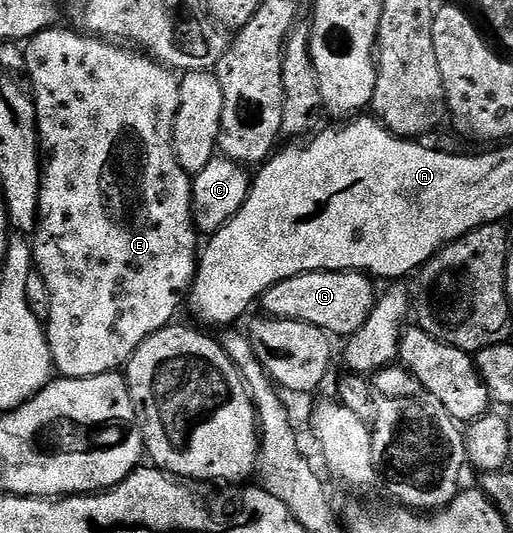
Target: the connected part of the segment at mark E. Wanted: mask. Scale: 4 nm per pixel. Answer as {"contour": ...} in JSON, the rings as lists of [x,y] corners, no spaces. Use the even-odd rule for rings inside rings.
{"contour":[[[52,26],[38,32],[36,36],[32,36],[26,41],[25,51],[27,53],[27,70],[26,75],[31,76],[31,84],[35,87],[33,91],[33,103],[35,105],[35,124],[39,127],[39,154],[41,160],[41,175],[39,178],[39,219],[35,225],[33,233],[33,251],[35,253],[34,271],[41,274],[41,278],[45,278],[45,286],[49,286],[49,314],[45,321],[45,331],[47,341],[51,347],[51,358],[53,368],[60,377],[69,380],[84,380],[85,378],[93,378],[97,374],[105,374],[106,372],[114,372],[122,369],[130,360],[131,356],[137,350],[137,346],[141,346],[141,342],[145,342],[145,338],[149,338],[153,334],[157,334],[161,329],[168,327],[172,323],[171,320],[175,316],[175,311],[179,307],[184,307],[185,301],[188,299],[191,286],[195,283],[195,269],[197,261],[201,255],[201,236],[195,231],[195,223],[193,222],[193,214],[191,213],[191,181],[192,177],[187,175],[187,171],[177,162],[175,151],[171,145],[171,127],[175,121],[177,114],[177,106],[179,105],[179,82],[180,77],[176,75],[170,68],[160,64],[157,60],[152,60],[150,56],[130,47],[120,46],[118,43],[110,40],[101,40],[98,36],[86,35],[74,27],[59,28],[60,26]]]}

